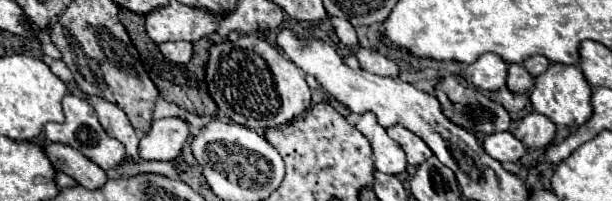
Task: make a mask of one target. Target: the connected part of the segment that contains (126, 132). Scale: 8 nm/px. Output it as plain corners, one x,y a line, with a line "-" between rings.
87,97
87,101
97,111
105,133
115,137
117,141
121,141
123,147
127,149
127,157
131,161
139,163
141,161
141,157
139,157
139,137
137,137
133,125
129,123
127,115
117,105
113,105
113,103
109,103
101,97

